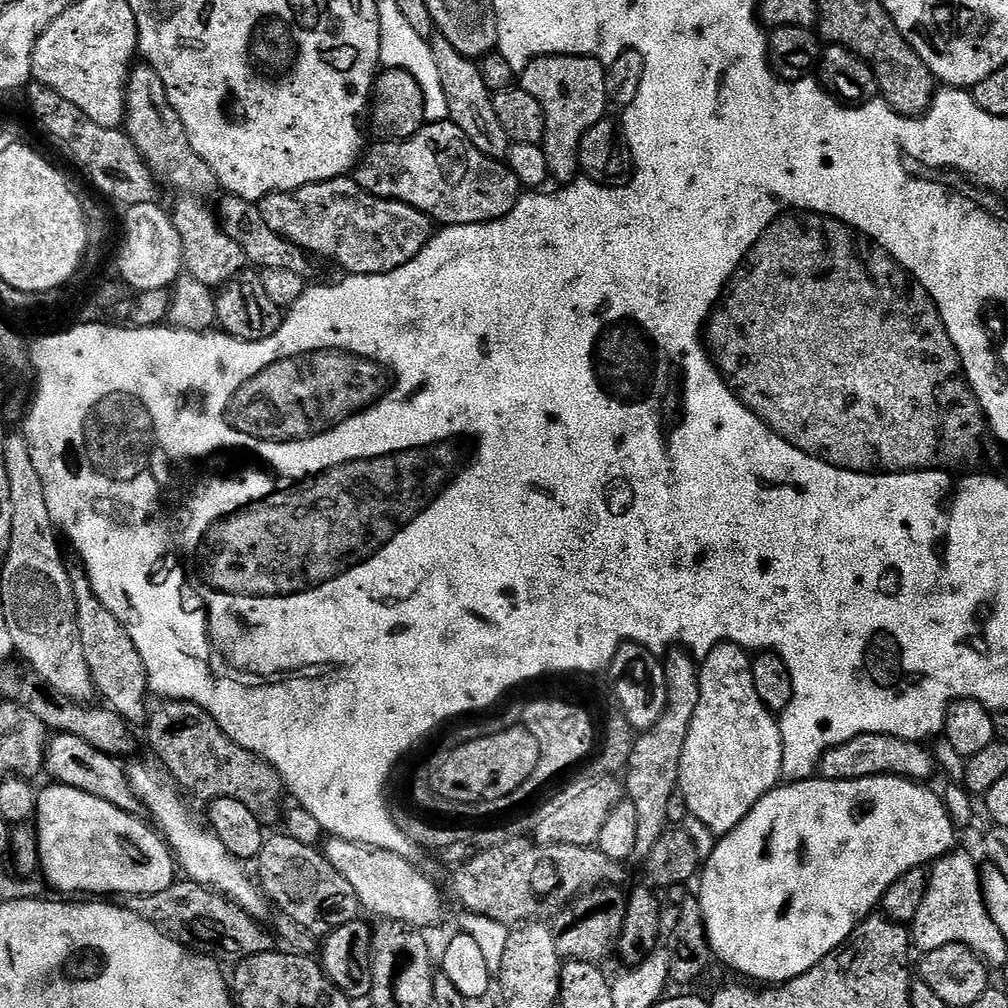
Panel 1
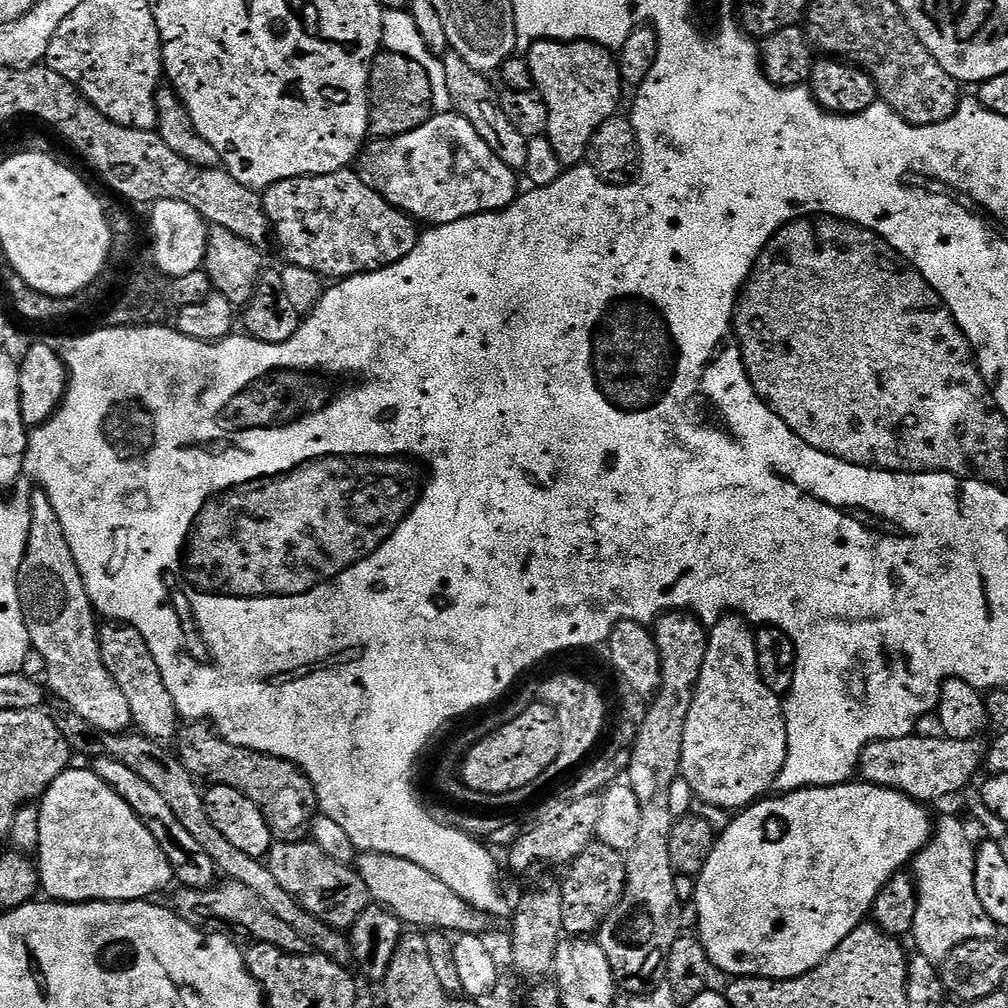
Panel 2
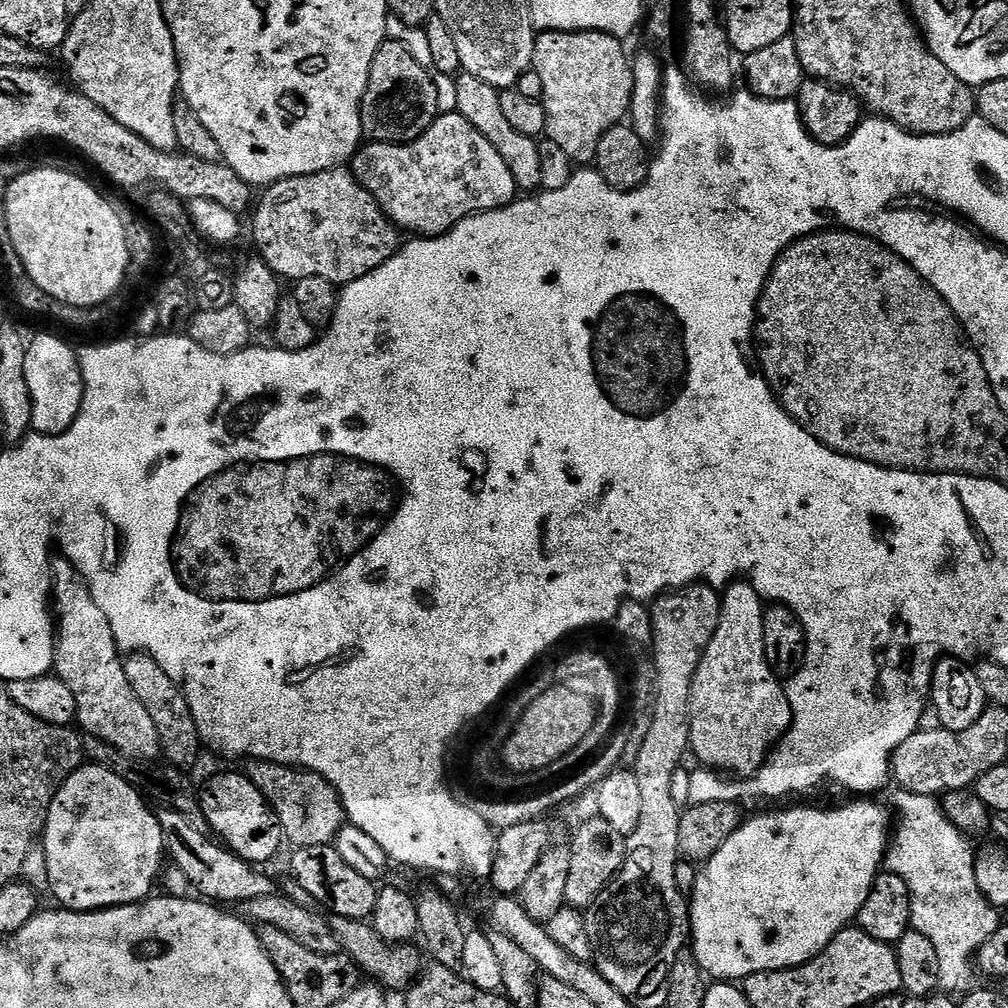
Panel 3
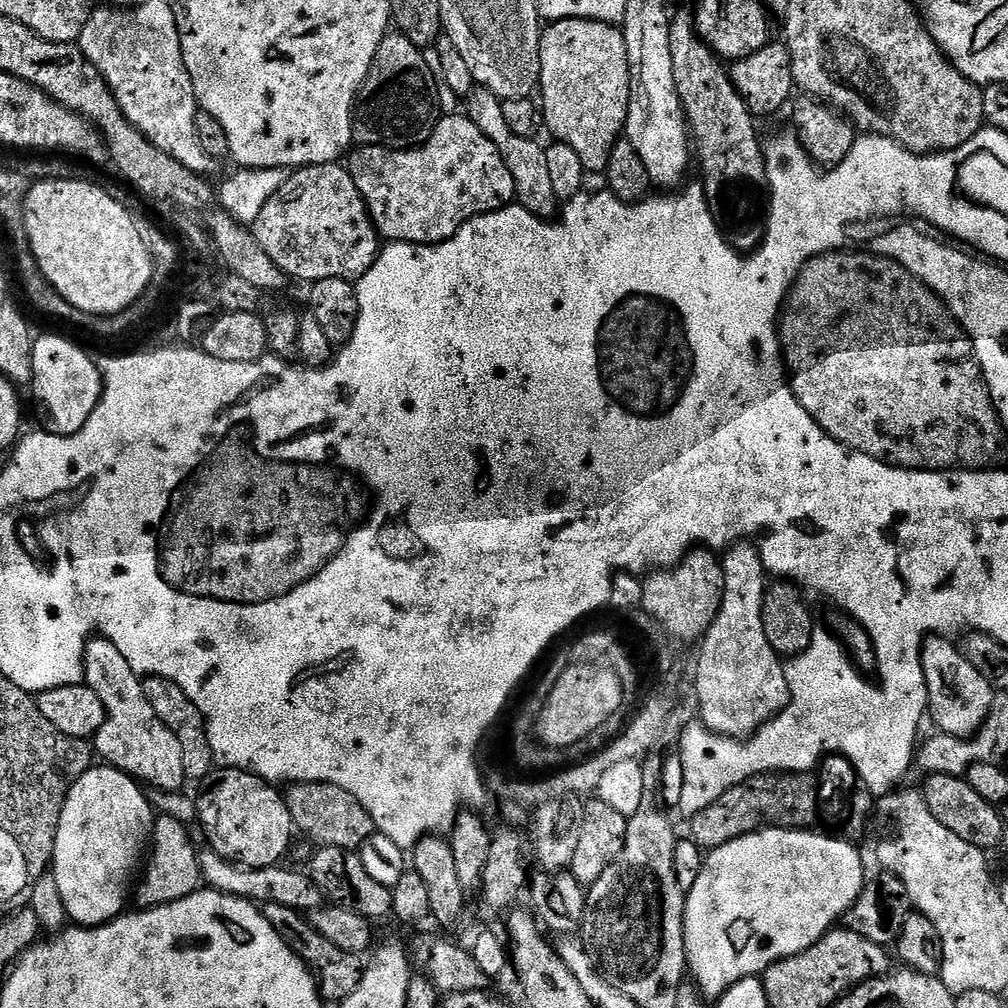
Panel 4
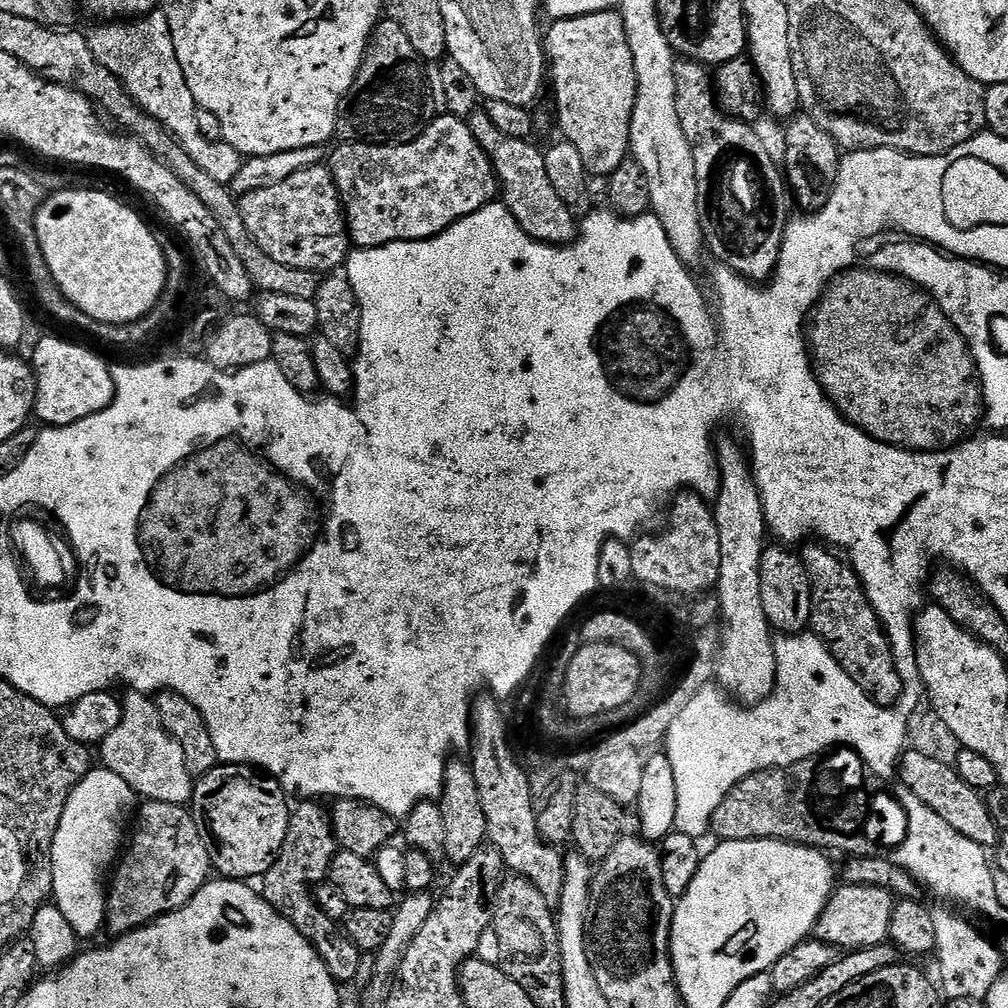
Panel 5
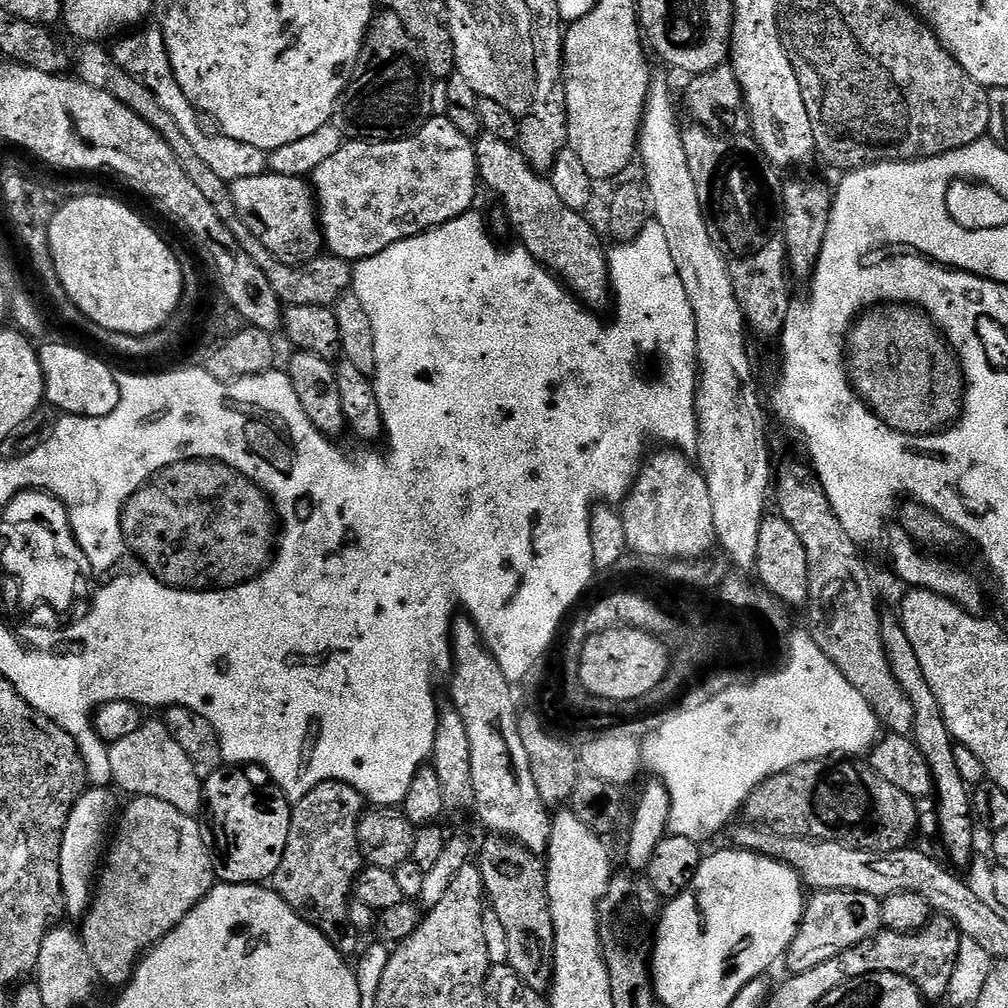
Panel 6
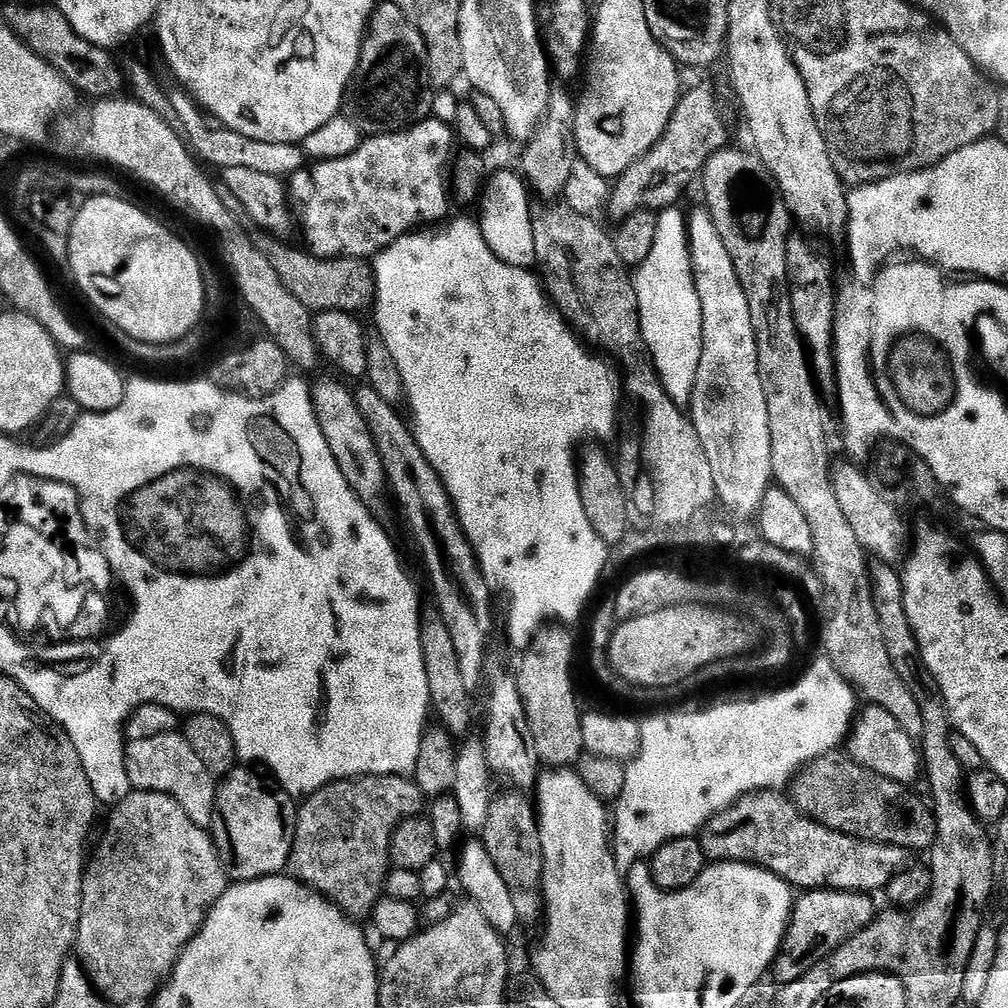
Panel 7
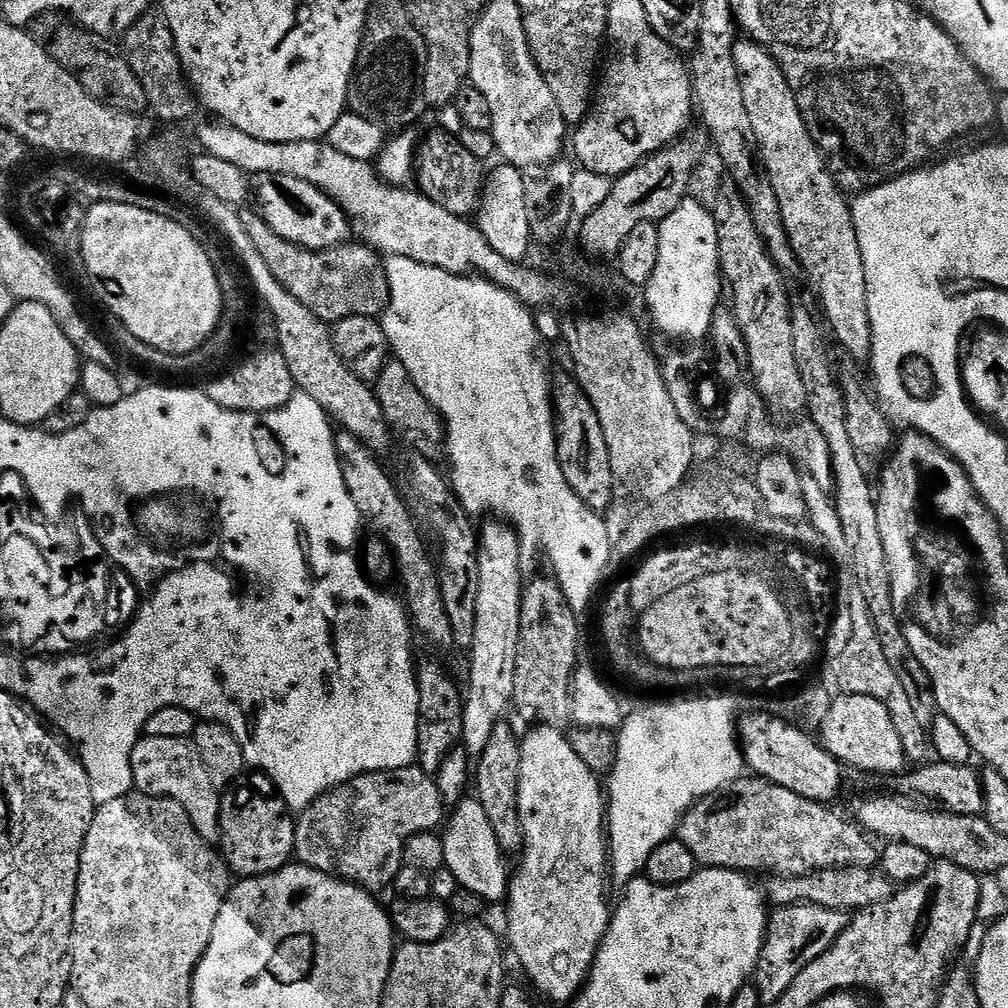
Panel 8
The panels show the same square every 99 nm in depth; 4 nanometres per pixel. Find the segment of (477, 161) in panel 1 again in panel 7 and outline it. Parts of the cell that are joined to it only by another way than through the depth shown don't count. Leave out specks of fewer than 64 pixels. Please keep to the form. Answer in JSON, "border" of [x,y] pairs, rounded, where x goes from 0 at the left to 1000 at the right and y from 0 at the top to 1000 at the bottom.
{"border":[[[434,117],[420,119],[418,123],[411,123],[408,127],[402,127],[400,131],[385,131],[381,135],[365,135],[358,138],[357,144],[349,153],[337,156],[334,159],[318,159],[311,162],[311,167],[303,165],[290,172],[288,176],[288,197],[293,221],[302,229],[302,238],[305,249],[311,254],[319,258],[335,258],[339,254],[345,254],[348,258],[364,259],[372,256],[383,249],[393,238],[412,231],[413,226],[420,218],[437,218],[444,210],[444,196],[446,198],[446,168],[450,163],[450,152],[448,146],[453,146],[454,140],[450,134],[450,127],[447,122],[439,123]]]}

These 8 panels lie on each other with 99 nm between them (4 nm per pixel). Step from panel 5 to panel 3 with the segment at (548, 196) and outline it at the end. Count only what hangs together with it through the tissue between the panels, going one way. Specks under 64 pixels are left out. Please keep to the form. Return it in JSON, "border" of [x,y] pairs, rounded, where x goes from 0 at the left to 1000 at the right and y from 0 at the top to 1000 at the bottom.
{"border":[[[456,73],[451,76],[451,79],[451,110],[461,115],[491,145],[494,153],[498,153],[498,161],[502,161],[502,165],[506,165],[506,173],[510,173],[513,188],[520,192],[531,191],[538,181],[538,157],[535,142],[527,135],[514,133],[514,129],[510,129],[510,125],[506,125],[506,121],[502,121],[502,116],[498,114],[498,101],[494,88],[478,81],[478,77],[473,75]]]}

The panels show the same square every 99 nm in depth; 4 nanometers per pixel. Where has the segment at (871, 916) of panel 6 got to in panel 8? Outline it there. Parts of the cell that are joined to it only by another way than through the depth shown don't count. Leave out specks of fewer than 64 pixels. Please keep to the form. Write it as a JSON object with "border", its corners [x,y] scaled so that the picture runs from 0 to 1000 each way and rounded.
{"border":[[[785,897],[770,901],[765,906],[762,919],[758,923],[758,938],[750,955],[748,979],[754,988],[755,997],[765,998],[784,982],[784,974],[808,954],[839,923],[843,909],[840,904],[832,905],[819,899],[807,897]]]}

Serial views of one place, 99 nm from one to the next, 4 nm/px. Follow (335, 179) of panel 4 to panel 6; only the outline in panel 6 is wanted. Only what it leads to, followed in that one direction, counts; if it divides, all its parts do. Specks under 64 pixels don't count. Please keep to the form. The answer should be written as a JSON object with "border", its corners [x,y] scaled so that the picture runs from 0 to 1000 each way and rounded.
{"border":[[[263,169],[252,177],[240,177],[236,181],[238,187],[238,206],[254,221],[254,226],[258,229],[256,238],[270,250],[275,259],[286,264],[295,262],[307,262],[322,249],[321,228],[317,219],[315,209],[315,194],[311,184],[303,176],[284,176],[269,169]]]}

